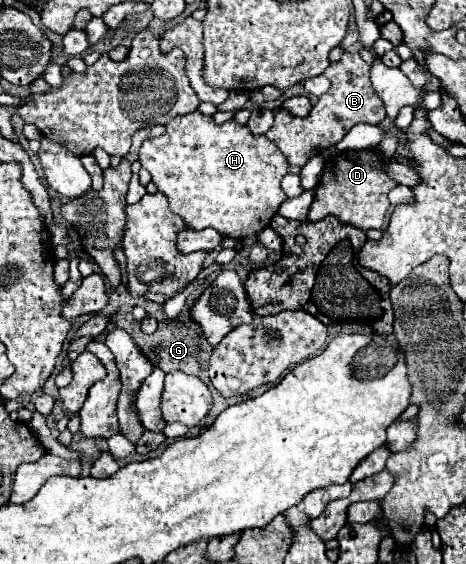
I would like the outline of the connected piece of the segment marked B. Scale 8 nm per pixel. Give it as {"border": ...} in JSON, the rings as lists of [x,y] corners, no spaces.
{"border":[[[344,53],[338,63],[324,71],[324,75],[332,83],[330,91],[318,99],[308,117],[300,119],[288,109],[278,109],[274,113],[274,125],[266,131],[266,137],[286,155],[290,165],[306,165],[310,157],[336,145],[356,123],[378,125],[386,117],[384,103],[370,83],[370,65],[360,57],[360,53]]]}

